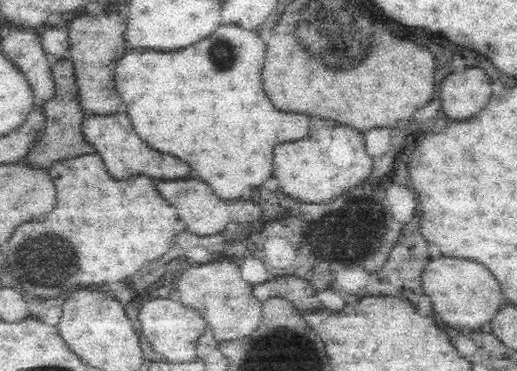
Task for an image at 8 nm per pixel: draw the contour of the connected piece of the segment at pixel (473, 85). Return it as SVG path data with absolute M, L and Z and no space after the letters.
M466 68L444 78L440 86L442 112L450 120L464 120L484 108L490 98L490 78L480 68Z

